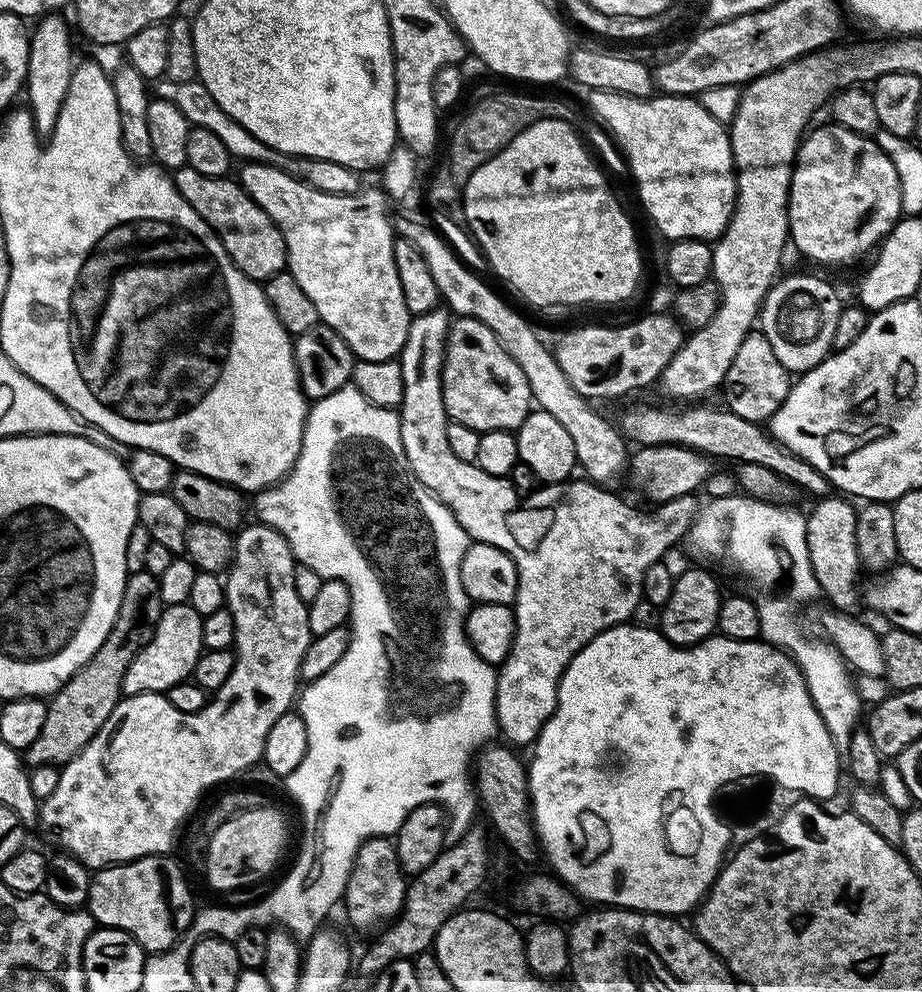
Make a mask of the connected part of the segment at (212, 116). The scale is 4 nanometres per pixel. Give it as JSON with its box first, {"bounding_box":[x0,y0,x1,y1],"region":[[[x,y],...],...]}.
{"bounding_box":[154,78,358,196],"region":[[[164,78],[155,85],[154,92],[159,99],[174,102],[174,106],[178,106],[182,114],[186,114],[189,124],[210,130],[210,134],[216,135],[237,161],[249,164],[273,164],[276,168],[289,172],[290,175],[297,176],[300,180],[305,180],[310,186],[314,186],[314,190],[322,190],[326,194],[353,196],[358,190],[358,184],[356,184],[358,176],[351,168],[344,168],[341,164],[334,162],[315,160],[309,156],[287,156],[285,152],[266,146],[266,142],[258,142],[258,138],[254,138],[254,134],[250,134],[246,126],[234,122],[234,118],[230,118],[230,114],[226,114],[226,110],[222,110],[222,106],[214,102],[210,90],[206,90],[206,86],[199,78],[190,82],[170,82]]]}

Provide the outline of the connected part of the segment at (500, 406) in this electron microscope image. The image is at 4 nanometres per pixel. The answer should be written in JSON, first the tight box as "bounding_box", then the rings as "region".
{"bounding_box":[442,316,534,433],"region":[[[456,316],[448,325],[442,366],[442,398],[449,421],[462,422],[462,426],[470,426],[478,433],[490,430],[516,432],[534,408],[526,374],[522,374],[518,362],[502,350],[502,342],[494,338],[490,326],[469,316]]]}

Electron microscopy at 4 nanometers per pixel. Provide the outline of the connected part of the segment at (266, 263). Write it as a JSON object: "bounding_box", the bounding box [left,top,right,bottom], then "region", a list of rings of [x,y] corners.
{"bounding_box":[174,166,288,282],"region":[[[187,166],[175,169],[174,179],[176,189],[182,194],[182,198],[186,198],[186,202],[194,206],[194,210],[203,218],[206,226],[214,230],[226,254],[230,254],[234,266],[246,273],[248,279],[263,282],[274,274],[285,271],[288,251],[278,226],[274,226],[266,210],[262,210],[262,206],[258,206],[258,202],[250,198],[250,194],[240,183],[223,176],[198,174],[198,170]]]}

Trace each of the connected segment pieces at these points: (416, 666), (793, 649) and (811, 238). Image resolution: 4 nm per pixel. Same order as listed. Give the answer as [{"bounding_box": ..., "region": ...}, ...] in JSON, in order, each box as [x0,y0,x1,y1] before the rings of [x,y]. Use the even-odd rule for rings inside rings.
[{"bounding_box":[236,386,497,938],"region":[[[355,386],[334,390],[326,398],[315,401],[308,409],[308,417],[304,423],[302,446],[294,466],[288,475],[271,488],[255,493],[256,508],[260,511],[259,523],[268,524],[281,532],[290,546],[292,555],[299,563],[310,566],[310,570],[318,570],[323,580],[340,580],[350,590],[350,639],[346,646],[346,654],[322,674],[322,678],[311,681],[299,693],[298,711],[306,722],[306,738],[308,749],[306,758],[298,762],[298,770],[286,777],[288,792],[300,803],[300,812],[304,815],[304,845],[300,848],[300,857],[292,864],[292,869],[284,876],[284,881],[269,894],[265,900],[252,904],[249,908],[240,908],[236,912],[237,933],[242,933],[253,926],[276,925],[285,928],[297,938],[311,938],[321,931],[324,919],[332,907],[341,903],[344,887],[352,864],[356,860],[358,850],[372,836],[395,837],[404,819],[416,808],[424,804],[436,804],[447,813],[450,827],[447,839],[455,842],[473,823],[472,815],[478,812],[478,797],[474,791],[474,780],[470,769],[474,757],[497,735],[496,726],[496,674],[497,669],[484,661],[470,646],[468,635],[464,633],[464,621],[468,618],[470,601],[462,586],[462,558],[466,554],[470,537],[462,530],[454,514],[433,492],[410,470],[406,450],[402,450],[400,437],[400,413],[395,408],[379,408],[374,406]]]},{"bounding_box":[686,494,862,754],"region":[[[720,494],[715,497],[717,500],[712,500],[708,505],[701,507],[696,513],[696,520],[692,523],[691,530],[688,531],[686,540],[687,543],[692,543],[692,548],[700,556],[713,556],[714,559],[720,560],[725,556],[742,575],[748,576],[748,580],[753,584],[754,587],[760,588],[760,593],[755,593],[754,599],[756,602],[756,609],[758,610],[758,618],[760,619],[760,639],[766,644],[772,644],[776,648],[781,648],[783,652],[788,653],[789,656],[795,659],[797,666],[800,667],[800,672],[804,675],[804,681],[806,686],[810,690],[810,698],[814,702],[814,706],[818,710],[818,714],[822,714],[822,722],[826,722],[826,730],[830,730],[830,738],[834,743],[836,743],[837,752],[844,754],[847,753],[848,747],[850,746],[850,738],[858,730],[859,722],[861,723],[862,714],[860,718],[860,709],[862,709],[862,703],[859,698],[859,694],[856,693],[856,685],[854,683],[853,673],[850,671],[847,664],[844,662],[844,657],[841,656],[840,651],[833,646],[833,644],[828,643],[827,640],[823,638],[815,638],[816,640],[811,640],[806,633],[800,629],[800,624],[796,621],[796,607],[799,604],[808,604],[812,599],[819,597],[821,595],[821,590],[819,582],[815,577],[814,570],[811,569],[810,564],[810,553],[807,549],[807,522],[805,513],[799,512],[796,508],[788,508],[792,506],[781,506],[776,502],[769,502],[764,498],[753,498],[747,494]]]},{"bounding_box":[788,122,901,264],"region":[[[835,122],[827,123],[821,128],[814,129],[815,127],[813,127],[803,137],[800,150],[796,153],[796,163],[792,169],[792,184],[788,188],[788,235],[791,247],[796,247],[802,255],[809,256],[810,259],[817,260],[820,264],[848,264],[851,260],[866,255],[868,251],[871,253],[888,235],[889,230],[896,225],[896,221],[901,219],[900,187],[898,186],[898,174],[894,170],[894,162],[890,162],[890,158],[886,158],[886,154],[878,147],[873,137],[854,134],[854,130],[846,130],[846,126]]]}]

